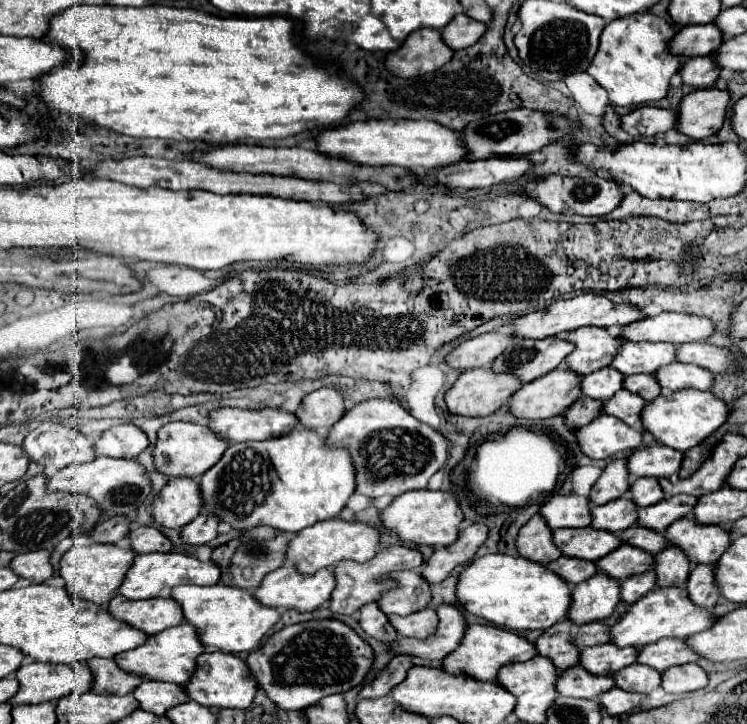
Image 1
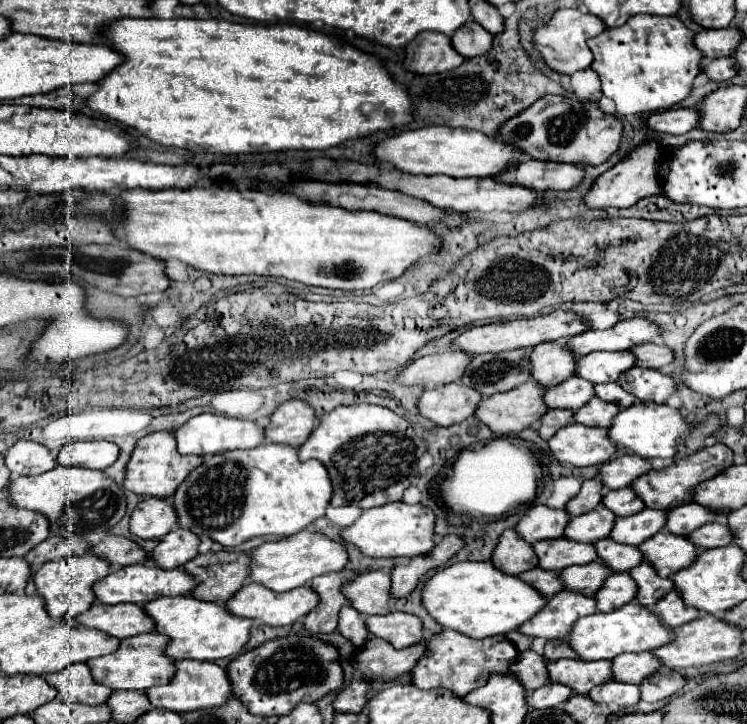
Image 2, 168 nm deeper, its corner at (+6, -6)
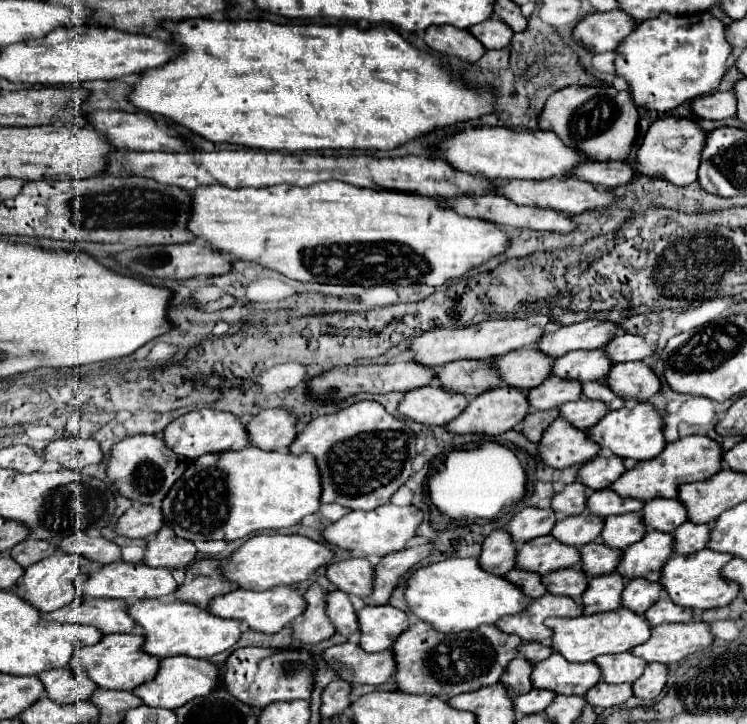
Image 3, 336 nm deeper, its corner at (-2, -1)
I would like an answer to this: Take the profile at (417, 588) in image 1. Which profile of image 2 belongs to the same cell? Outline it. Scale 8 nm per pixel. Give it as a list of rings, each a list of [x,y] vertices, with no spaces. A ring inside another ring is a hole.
[[[384,571],[358,573],[342,587],[342,595],[362,615],[386,615],[388,609],[390,575]]]

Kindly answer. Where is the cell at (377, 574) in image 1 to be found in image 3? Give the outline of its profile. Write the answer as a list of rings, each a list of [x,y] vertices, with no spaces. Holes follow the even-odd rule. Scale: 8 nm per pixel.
[[[312,582],[308,592],[304,594],[308,608],[306,612],[292,622],[294,628],[294,638],[304,642],[304,644],[318,644],[322,640],[328,640],[336,628],[330,622],[326,614],[326,596],[330,588],[320,586],[318,582]]]

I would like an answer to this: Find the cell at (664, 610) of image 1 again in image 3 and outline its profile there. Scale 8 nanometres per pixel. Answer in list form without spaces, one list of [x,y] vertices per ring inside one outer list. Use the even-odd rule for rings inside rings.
[[[618,608],[612,612],[600,612],[592,616],[578,616],[578,618],[548,618],[546,626],[554,630],[552,648],[560,652],[570,662],[592,662],[602,654],[618,654],[628,652],[638,644],[648,642],[652,636],[652,626],[648,620],[628,608]]]

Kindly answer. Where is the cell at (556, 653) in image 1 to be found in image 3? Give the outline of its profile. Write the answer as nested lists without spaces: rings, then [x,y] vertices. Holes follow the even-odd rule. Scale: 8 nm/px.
[[[518,656],[508,664],[508,670],[502,674],[500,682],[506,684],[508,694],[512,698],[530,690],[530,686],[532,686],[532,682],[530,682],[532,670],[534,670],[534,664],[528,662],[524,656]]]

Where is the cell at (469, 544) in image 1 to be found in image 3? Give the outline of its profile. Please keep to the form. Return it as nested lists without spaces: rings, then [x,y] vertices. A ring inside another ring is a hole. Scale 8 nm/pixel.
[[[432,542],[428,544],[420,544],[414,548],[406,548],[394,554],[384,556],[382,564],[376,566],[376,586],[372,596],[364,598],[366,604],[388,604],[394,588],[398,586],[400,578],[414,568],[418,562],[422,562],[424,558],[428,558],[432,552],[436,550],[436,546]]]

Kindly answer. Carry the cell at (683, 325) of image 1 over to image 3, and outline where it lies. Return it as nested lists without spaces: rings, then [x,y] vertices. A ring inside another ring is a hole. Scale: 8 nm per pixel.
[[[584,320],[580,324],[562,326],[556,332],[544,334],[538,348],[552,358],[560,358],[572,350],[596,350],[604,348],[618,334],[618,330],[620,328],[608,320]]]

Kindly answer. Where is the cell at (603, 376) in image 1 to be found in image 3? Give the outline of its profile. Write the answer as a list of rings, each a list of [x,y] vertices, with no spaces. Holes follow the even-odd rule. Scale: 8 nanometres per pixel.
[[[550,376],[538,388],[528,390],[528,402],[532,410],[558,408],[564,402],[574,402],[582,396],[582,384],[576,380],[564,380],[560,376]]]

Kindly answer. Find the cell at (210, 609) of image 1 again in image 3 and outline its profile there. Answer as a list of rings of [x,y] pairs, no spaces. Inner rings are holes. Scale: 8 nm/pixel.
[[[140,600],[134,606],[130,606],[128,612],[144,630],[146,642],[142,650],[158,658],[178,656],[178,654],[192,656],[192,658],[210,658],[218,652],[230,650],[240,640],[242,634],[238,620],[218,618],[204,608],[198,608],[196,604],[182,602],[182,600],[172,600],[172,602]]]

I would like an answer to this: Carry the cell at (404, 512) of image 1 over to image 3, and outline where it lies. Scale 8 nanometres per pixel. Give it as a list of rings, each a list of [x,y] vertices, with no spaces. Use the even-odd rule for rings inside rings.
[[[384,504],[376,510],[352,510],[338,522],[324,528],[324,538],[332,546],[340,546],[344,550],[350,550],[354,556],[386,556],[398,550],[404,550],[408,542],[416,536],[418,526],[422,524],[424,514],[416,506],[396,506],[396,504]]]

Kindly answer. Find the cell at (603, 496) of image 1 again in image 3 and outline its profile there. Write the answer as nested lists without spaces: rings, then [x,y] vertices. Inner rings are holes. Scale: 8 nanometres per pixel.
[[[580,482],[568,484],[562,492],[558,492],[552,498],[552,508],[560,516],[572,516],[572,514],[588,512],[588,488]]]

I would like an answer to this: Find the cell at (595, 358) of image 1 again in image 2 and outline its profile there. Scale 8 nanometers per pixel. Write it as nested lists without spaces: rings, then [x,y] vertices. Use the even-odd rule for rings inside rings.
[[[540,343],[530,351],[530,363],[532,379],[548,389],[572,377],[576,355],[558,343]]]

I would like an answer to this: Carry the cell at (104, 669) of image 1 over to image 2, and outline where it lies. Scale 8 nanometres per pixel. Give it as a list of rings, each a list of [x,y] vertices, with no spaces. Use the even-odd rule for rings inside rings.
[[[74,663],[64,671],[46,675],[44,679],[58,691],[58,699],[64,703],[102,705],[112,693],[112,689],[92,679],[90,669],[84,663]]]

